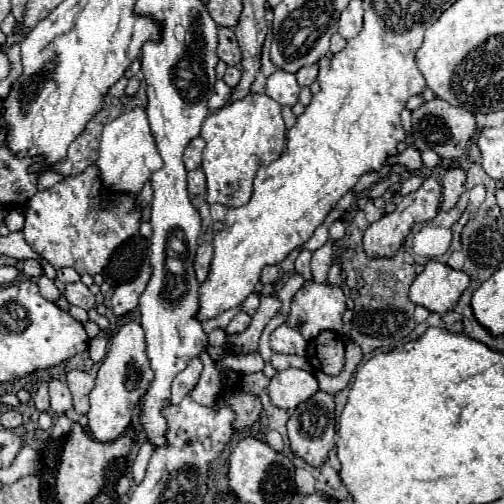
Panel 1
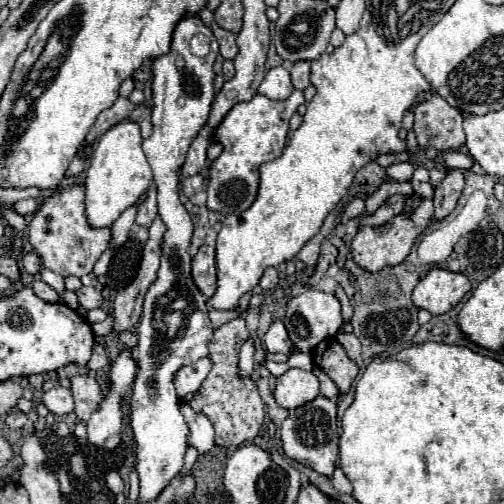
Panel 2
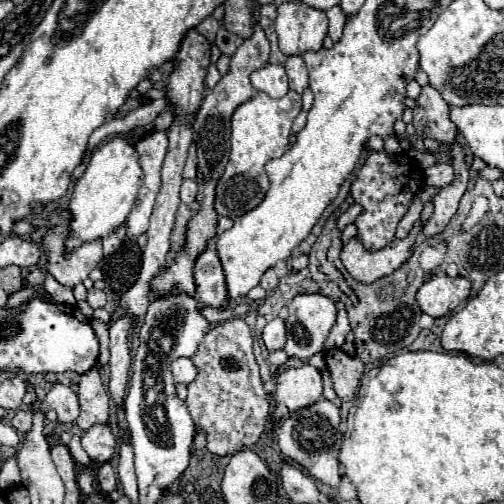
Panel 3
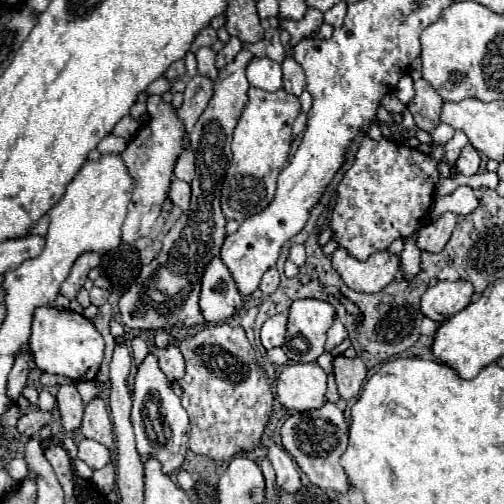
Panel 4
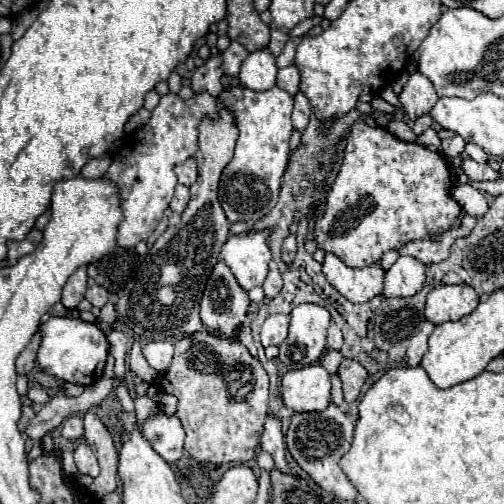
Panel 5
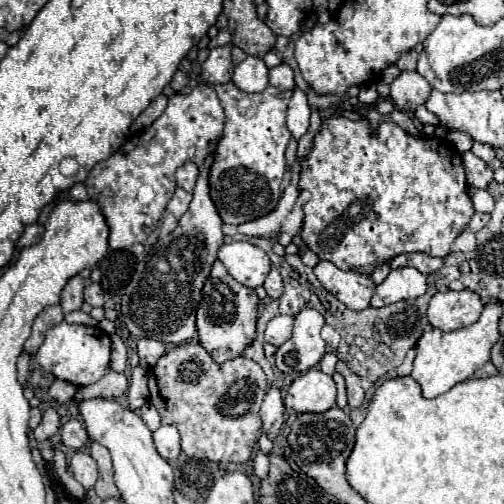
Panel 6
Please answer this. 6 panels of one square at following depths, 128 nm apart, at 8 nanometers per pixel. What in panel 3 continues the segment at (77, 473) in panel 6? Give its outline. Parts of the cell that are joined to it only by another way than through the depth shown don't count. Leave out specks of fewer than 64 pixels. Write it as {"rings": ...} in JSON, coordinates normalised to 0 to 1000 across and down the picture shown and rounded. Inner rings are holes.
{"rings":[[[187,841],[179,853],[171,853],[163,865],[163,885],[183,913],[214,917],[230,889],[230,865],[218,841]]]}

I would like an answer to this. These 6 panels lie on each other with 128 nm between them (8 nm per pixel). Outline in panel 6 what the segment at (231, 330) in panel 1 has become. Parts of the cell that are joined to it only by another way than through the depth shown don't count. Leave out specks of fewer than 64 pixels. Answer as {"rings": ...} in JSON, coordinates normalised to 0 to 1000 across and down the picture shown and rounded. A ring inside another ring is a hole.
{"rings":[[[393,675],[365,679],[325,702],[294,746],[298,786],[294,794],[313,810],[321,841],[345,841],[361,865],[361,893],[373,909],[385,913],[421,913],[421,917],[492,917],[508,877],[516,869],[516,802],[532,774],[524,734],[484,706],[429,722],[425,710]]]}

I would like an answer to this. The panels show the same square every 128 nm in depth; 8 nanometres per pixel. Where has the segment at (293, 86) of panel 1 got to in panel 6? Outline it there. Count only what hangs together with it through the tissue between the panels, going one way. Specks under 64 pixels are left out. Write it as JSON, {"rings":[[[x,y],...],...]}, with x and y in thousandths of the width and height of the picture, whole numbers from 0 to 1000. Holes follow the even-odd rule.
{"rings":[[[492,111],[468,131],[460,163],[480,183],[520,183],[532,171],[532,135],[524,119],[512,111]]]}

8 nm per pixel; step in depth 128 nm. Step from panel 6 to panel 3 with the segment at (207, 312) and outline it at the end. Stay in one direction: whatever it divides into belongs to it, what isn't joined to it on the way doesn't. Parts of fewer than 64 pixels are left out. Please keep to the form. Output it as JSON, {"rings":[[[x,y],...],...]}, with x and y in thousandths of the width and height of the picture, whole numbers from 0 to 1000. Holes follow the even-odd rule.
{"rings":[[[413,488],[385,520],[385,556],[389,556],[389,591],[401,607],[444,611],[448,607],[448,563],[444,536],[437,528],[433,504],[421,488]]]}

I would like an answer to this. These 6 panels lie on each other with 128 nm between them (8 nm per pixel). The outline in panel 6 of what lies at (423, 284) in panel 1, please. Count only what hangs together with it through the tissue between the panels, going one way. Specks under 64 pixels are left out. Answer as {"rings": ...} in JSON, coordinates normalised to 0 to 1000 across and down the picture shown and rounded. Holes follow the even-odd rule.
{"rings":[[[937,575],[865,579],[849,603],[849,635],[861,651],[905,655],[940,643],[952,631],[960,603]]]}

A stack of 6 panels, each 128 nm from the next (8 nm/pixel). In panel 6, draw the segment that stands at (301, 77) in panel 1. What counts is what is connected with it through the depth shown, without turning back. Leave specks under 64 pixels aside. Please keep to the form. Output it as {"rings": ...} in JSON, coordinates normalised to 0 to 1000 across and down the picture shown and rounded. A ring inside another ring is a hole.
{"rings":[[[556,127],[548,135],[536,135],[536,167],[556,179],[583,179],[583,143],[571,127]]]}

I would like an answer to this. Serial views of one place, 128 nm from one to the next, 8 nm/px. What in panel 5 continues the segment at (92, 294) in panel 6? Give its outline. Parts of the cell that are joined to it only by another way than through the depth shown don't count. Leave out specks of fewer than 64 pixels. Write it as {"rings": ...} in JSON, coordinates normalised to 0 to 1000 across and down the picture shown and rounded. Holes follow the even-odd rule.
{"rings":[[[187,563],[187,567],[175,571],[175,579],[171,579],[171,595],[175,595],[183,607],[202,611],[202,607],[214,599],[214,579],[210,579],[210,571]]]}

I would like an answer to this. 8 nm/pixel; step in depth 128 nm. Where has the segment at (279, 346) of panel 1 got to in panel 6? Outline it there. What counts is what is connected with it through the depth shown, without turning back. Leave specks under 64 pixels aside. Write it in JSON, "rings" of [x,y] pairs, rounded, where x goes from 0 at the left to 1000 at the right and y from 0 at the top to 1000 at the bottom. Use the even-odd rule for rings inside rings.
{"rings":[[[544,627],[524,659],[524,675],[544,687],[560,687],[579,667],[579,627]]]}

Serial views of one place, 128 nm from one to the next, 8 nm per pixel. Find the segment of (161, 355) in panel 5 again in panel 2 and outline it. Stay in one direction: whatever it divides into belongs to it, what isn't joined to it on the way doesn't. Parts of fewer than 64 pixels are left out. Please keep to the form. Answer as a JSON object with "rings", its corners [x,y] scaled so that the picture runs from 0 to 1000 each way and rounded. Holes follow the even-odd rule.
{"rings":[[[397,710],[393,718],[357,730],[357,738],[345,750],[353,790],[365,790],[369,782],[389,778],[401,766],[401,758],[409,754],[417,734],[421,734],[421,714],[417,710]]]}

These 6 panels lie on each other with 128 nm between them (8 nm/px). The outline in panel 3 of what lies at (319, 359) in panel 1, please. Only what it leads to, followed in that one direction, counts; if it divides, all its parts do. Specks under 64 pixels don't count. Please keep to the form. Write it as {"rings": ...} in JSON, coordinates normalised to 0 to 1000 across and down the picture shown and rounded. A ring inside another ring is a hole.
{"rings":[[[655,690],[643,698],[651,738],[659,746],[663,774],[675,794],[702,794],[706,770],[722,742],[722,722],[706,706],[690,706],[675,690]]]}

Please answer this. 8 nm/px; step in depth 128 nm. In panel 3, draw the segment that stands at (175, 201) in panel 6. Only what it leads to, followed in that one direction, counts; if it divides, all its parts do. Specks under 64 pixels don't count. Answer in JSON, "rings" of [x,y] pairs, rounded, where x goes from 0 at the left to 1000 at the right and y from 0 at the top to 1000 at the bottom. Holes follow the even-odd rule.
{"rings":[[[365,357],[365,361],[361,361],[361,377],[357,377],[357,393],[361,393],[361,401],[381,405],[385,393],[389,393],[389,381],[393,381],[393,365],[389,365],[389,357]]]}

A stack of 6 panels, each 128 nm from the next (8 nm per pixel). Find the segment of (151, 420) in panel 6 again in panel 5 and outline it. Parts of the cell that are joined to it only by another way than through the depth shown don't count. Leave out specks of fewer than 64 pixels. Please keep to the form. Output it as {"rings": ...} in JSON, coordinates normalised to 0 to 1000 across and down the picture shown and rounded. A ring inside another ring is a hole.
{"rings":[[[274,786],[266,790],[266,806],[270,806],[270,825],[278,825],[278,841],[286,841],[286,833],[294,833],[294,825],[306,817],[306,813],[317,813],[313,802],[302,802],[302,794],[294,794],[290,786]]]}

